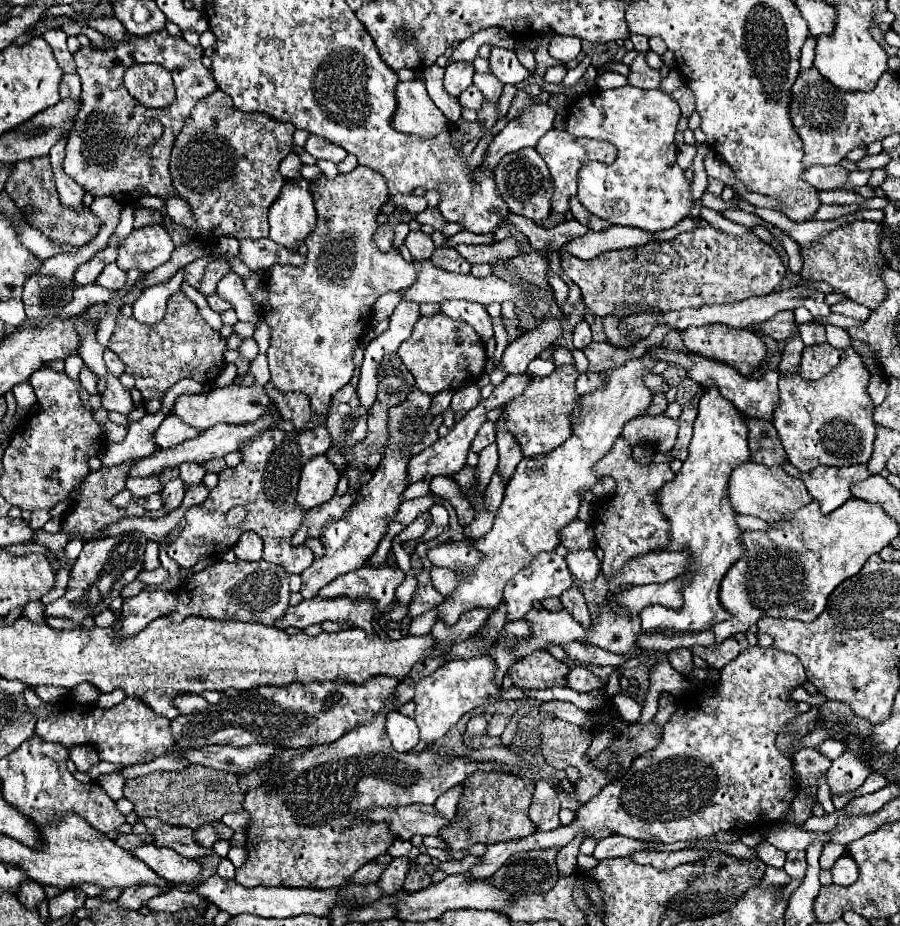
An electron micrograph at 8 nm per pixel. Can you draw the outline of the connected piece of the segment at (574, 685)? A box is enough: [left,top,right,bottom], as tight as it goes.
[567,667,605,692]

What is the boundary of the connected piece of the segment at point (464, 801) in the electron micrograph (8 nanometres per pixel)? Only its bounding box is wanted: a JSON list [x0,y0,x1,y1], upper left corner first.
[440,773,536,849]

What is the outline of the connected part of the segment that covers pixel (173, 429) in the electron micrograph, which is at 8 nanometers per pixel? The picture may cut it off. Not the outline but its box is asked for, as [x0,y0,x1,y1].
[154,413,200,449]

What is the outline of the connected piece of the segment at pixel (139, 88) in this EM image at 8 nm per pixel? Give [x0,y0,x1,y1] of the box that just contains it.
[124,65,176,107]

